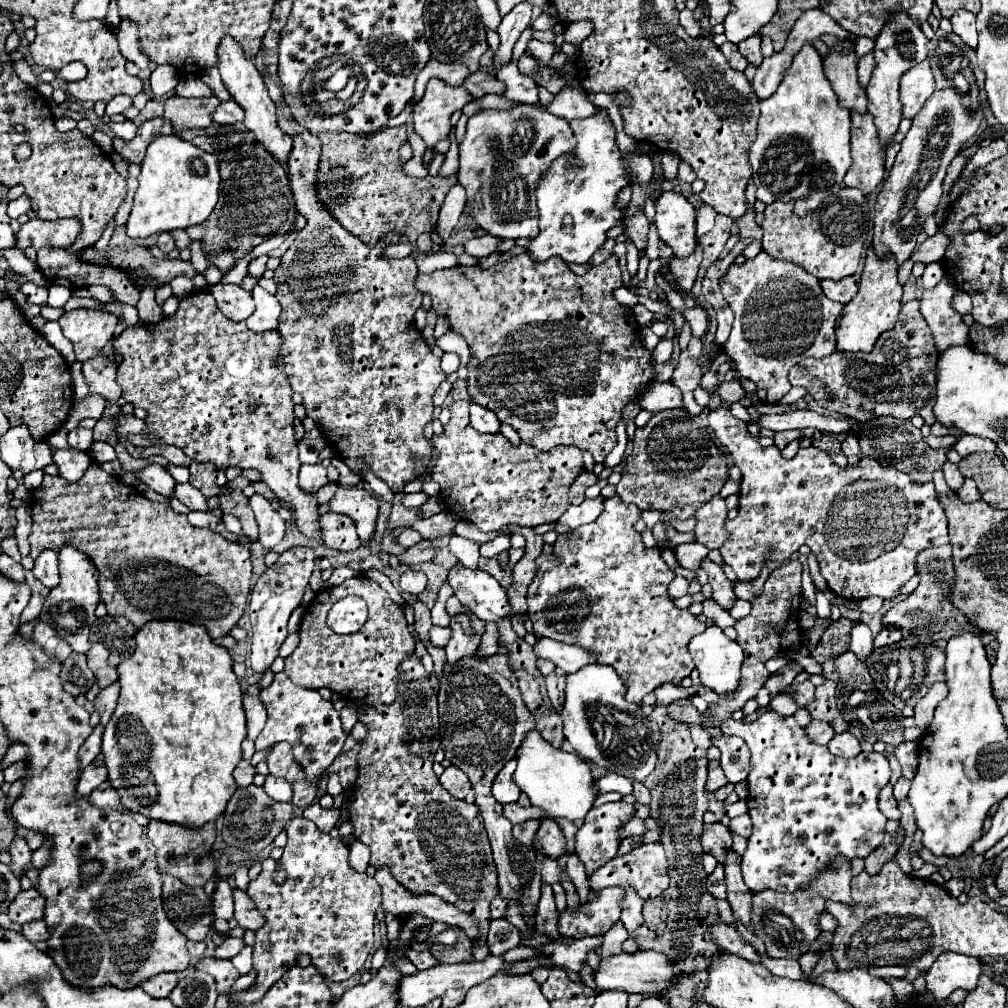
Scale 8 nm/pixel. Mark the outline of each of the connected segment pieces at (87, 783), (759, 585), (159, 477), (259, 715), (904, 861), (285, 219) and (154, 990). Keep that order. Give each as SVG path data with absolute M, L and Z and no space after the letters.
M87 765L85 771L81 773L79 777L79 785L77 785L77 791L87 797L95 787L99 787L103 781L107 781L107 767L105 765Z
M763 567L763 573L760 573L755 581L751 581L751 583L743 583L743 581L735 583L735 593L737 593L737 597L739 597L739 599L745 599L745 601L753 601L757 595L761 595L767 577L769 577L769 571L767 571L767 567Z
M149 465L149 467L145 467L143 471L139 471L137 477L139 477L145 485L149 485L155 493L159 493L159 495L163 495L163 497L167 497L167 499L173 499L171 491L175 491L177 481L167 473L167 469L163 469L163 467L159 467L159 465Z
M243 695L243 707L245 707L245 715L247 715L247 737L257 739L257 735L265 727L267 711L265 711L261 699L253 697L253 695Z
M912 837L905 838L901 851L895 855L895 861L897 861L899 867L903 869L903 873L911 873L911 871L913 871L913 867L911 867L911 853L909 853L912 841Z
M255 145L247 153L239 153L235 159L219 163L219 175L219 203L215 205L211 219L187 229L189 237L201 243L205 255L231 249L233 255L243 257L253 247L263 243L269 235L289 233L295 221L295 201L289 179L281 163L275 161L275 157L263 145Z
M159 973L141 983L141 989L147 991L151 997L169 997L175 989L175 983L179 983L179 973Z

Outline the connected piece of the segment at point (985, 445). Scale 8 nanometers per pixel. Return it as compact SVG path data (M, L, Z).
M964 434L955 444L955 450L961 457L966 457L971 453L977 452L994 452L997 445L991 439L981 438L976 435Z

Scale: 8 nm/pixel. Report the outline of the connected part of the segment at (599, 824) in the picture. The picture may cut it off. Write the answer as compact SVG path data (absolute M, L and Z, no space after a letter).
M625 801L605 803L605 805L591 809L587 813L583 827L575 835L575 853L577 853L579 861L585 865L587 877L591 876L599 867L603 867L603 863L611 861L617 855L617 849L619 849L619 843L621 843L619 831L633 817L635 817L635 807L625 803Z

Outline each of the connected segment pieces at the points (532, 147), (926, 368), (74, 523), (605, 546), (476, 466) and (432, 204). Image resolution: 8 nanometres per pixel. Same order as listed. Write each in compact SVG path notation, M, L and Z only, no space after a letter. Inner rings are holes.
M521 105L509 111L479 111L467 123L467 133L459 143L459 183L467 191L467 207L471 207L471 217L477 227L485 229L493 237L507 237L507 239L533 239L539 235L537 229L537 203L535 203L535 189L541 177L549 171L551 163L559 159L559 155L575 153L575 137L565 119L559 119L541 105ZM481 191L481 207L475 205L475 197Z
M909 301L901 307L899 321L895 329L885 331L871 353L841 353L835 351L823 359L803 359L789 371L789 383L803 387L819 407L827 411L837 411L845 417L851 417L859 423L865 423L875 417L891 415L895 419L911 419L913 415L921 415L925 423L931 427L935 423L933 405L935 405L935 365L939 359L939 351L935 349L933 335L919 313L919 301Z
M93 463L77 483L67 483L59 475L45 475L43 483L31 491L29 507L33 517L33 531L29 535L31 557L37 559L45 549L58 553L63 545L73 545L91 555L99 569L101 601L109 615L123 615L137 629L155 619L187 621L207 627L211 639L227 635L243 615L253 575L249 547L231 543L211 529L191 525L187 515L175 513L167 503L149 501L141 493L129 493L129 485L105 473L99 463Z
M617 495L613 499L605 499L605 509L593 523L577 527L569 535L559 535L553 553L561 557L561 563L541 563L527 593L527 615L535 633L583 647L587 651L597 651L597 663L611 665L619 673L627 685L625 697L631 703L641 703L647 693L663 683L679 685L681 679L689 677L695 663L687 645L691 637L707 629L703 621L691 615L687 609L679 609L667 595L667 585L675 573L663 561L659 547L647 549L643 545L641 533L637 533L633 527L637 519L641 519L641 509L637 505L625 505Z
M455 401L451 407L451 419L443 425L441 435L433 435L431 443L437 449L437 461L431 469L431 479L441 485L441 499L445 509L455 517L477 525L481 531L499 531L505 525L537 527L543 523L557 521L571 505L567 491L571 483L583 473L583 455L577 447L555 447L551 451L537 451L521 443L513 447L503 435L479 433L471 427L467 415L467 401Z
M405 125L385 129L373 137L347 133L321 135L323 153L317 177L319 199L333 215L343 215L343 227L363 239L365 245L379 243L389 231L403 235L409 243L421 233L433 231L443 199L457 183L457 177L407 177L399 165L399 147L405 141Z

